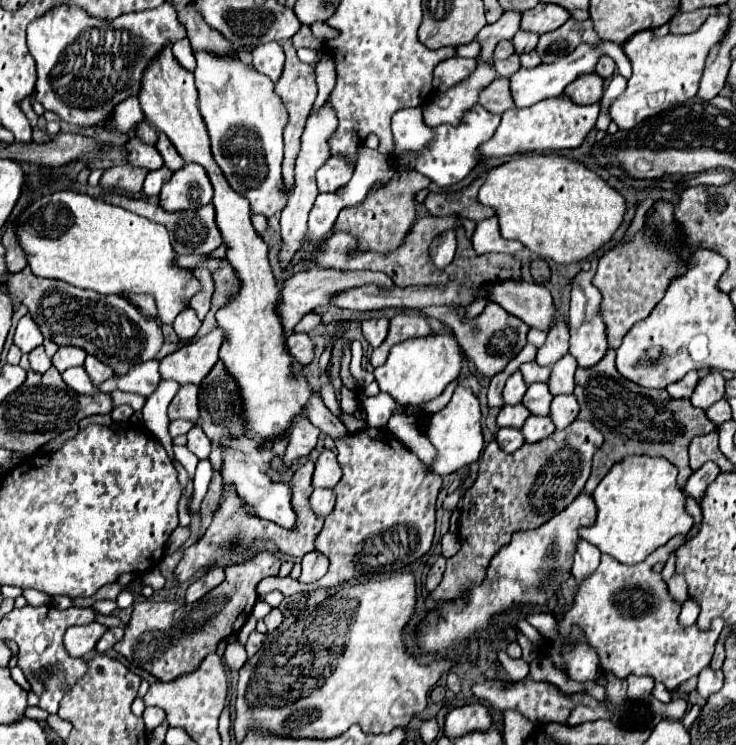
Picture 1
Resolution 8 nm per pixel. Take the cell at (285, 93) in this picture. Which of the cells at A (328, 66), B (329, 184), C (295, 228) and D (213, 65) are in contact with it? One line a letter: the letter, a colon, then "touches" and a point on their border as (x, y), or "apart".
A: touches (316, 87)
B: apart
C: touches (298, 150)
D: touches (282, 134)

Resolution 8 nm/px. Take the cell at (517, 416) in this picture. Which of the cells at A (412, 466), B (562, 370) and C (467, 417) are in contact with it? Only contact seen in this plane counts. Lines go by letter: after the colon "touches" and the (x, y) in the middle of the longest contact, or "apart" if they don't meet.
A: apart
B: apart
C: apart

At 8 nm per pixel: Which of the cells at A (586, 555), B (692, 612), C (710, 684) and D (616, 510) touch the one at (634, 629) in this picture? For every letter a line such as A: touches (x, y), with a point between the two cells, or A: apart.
A: touches (592, 572)
B: touches (679, 623)
C: touches (702, 669)
D: touches (646, 556)

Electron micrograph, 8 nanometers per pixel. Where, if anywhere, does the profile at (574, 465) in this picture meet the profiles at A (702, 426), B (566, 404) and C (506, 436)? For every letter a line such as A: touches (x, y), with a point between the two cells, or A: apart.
A: touches (596, 429)
B: touches (566, 426)
C: touches (505, 451)

